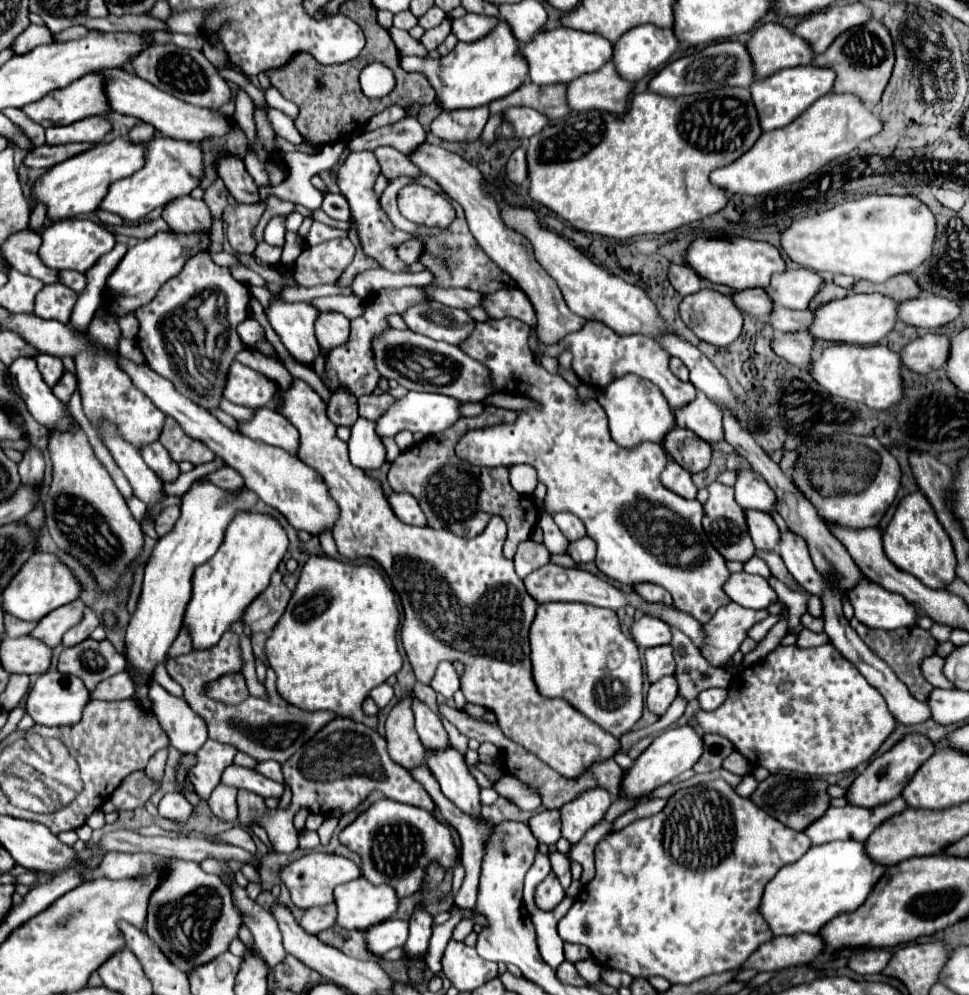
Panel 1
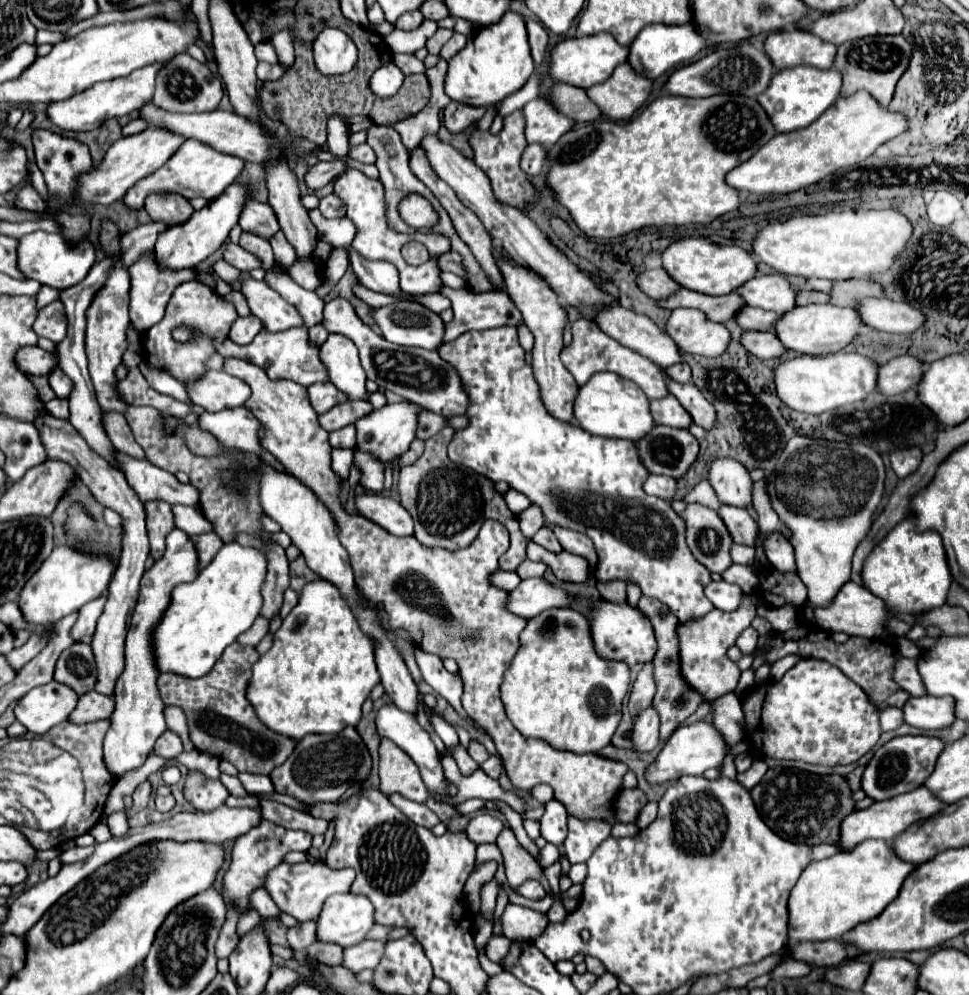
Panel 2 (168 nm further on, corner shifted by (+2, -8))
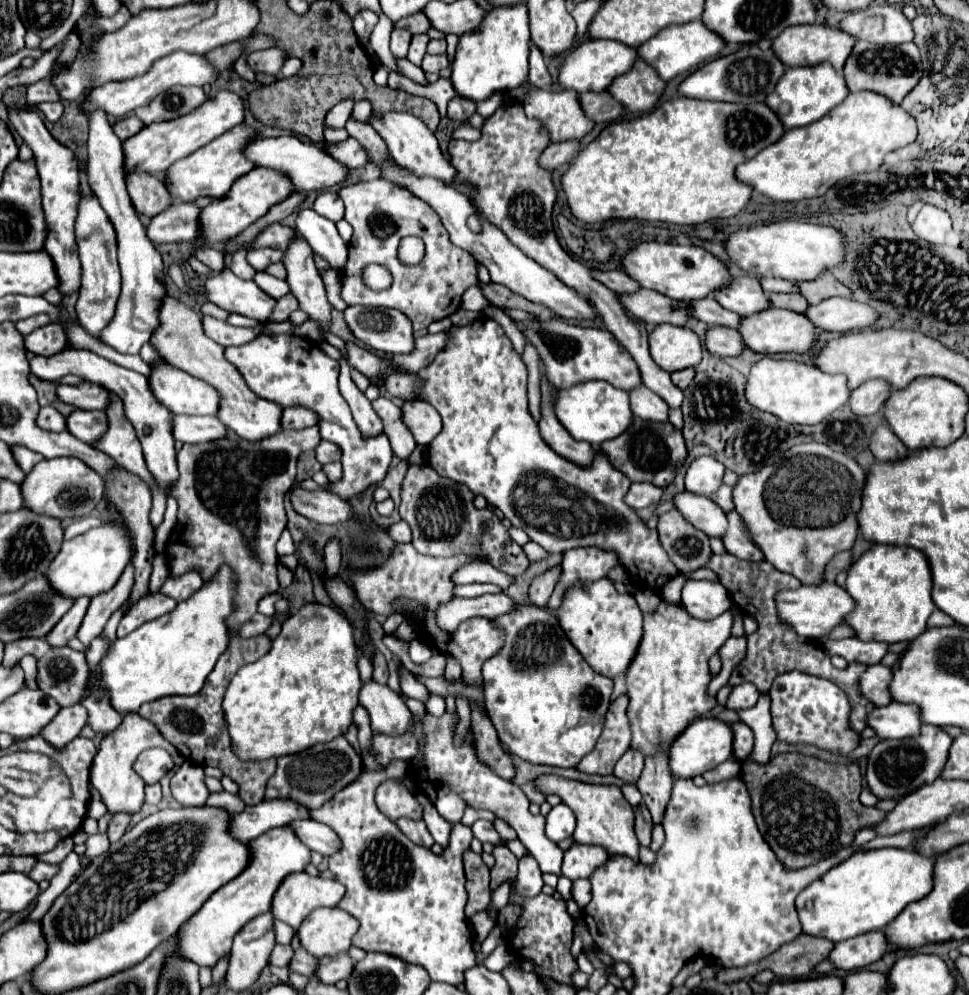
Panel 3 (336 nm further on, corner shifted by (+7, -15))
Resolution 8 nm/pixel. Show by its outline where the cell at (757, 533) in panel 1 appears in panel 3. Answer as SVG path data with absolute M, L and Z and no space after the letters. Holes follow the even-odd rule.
M679 492L673 496L677 510L707 536L721 538L725 534L725 512L711 498L691 492Z

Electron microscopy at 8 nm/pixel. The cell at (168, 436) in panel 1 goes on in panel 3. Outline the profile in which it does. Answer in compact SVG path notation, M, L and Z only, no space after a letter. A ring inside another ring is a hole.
M311 426L303 430L283 430L273 438L255 444L241 440L239 436L229 432L225 440L207 442L207 444L183 444L183 448L177 452L179 478L177 484L169 488L169 494L173 494L179 502L179 522L167 542L167 558L171 566L169 572L179 576L189 568L199 568L203 580L209 580L221 564L229 564L239 574L237 612L233 612L237 616L229 622L231 632L237 632L257 612L257 604L263 596L275 594L279 590L275 542L279 540L287 524L283 498L285 492L293 486L299 456L305 450L313 450L313 446L317 446L319 442L321 442L321 434L317 432L317 426Z

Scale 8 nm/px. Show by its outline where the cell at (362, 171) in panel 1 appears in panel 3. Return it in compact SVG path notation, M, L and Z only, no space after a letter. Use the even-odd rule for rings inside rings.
M387 180L357 182L343 186L339 190L341 200L345 202L345 220L353 226L353 238L349 242L349 262L345 268L341 298L349 306L385 306L397 308L407 314L413 322L415 332L425 330L431 322L451 316L461 306L463 292L477 284L475 260L469 252L451 244L449 234L445 232L437 212L425 202L417 200L405 188L389 184ZM403 236L419 236L425 242L425 258L419 266L403 266L397 260L397 246ZM367 264L383 264L393 274L393 286L383 292L369 290L361 280L359 272Z

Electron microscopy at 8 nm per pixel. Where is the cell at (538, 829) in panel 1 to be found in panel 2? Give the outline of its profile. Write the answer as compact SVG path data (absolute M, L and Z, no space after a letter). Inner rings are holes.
M554 799L554 801L546 803L546 813L544 813L544 817L540 819L542 837L544 837L548 843L554 843L554 845L564 843L566 833L568 833L566 821L568 821L568 813L566 813L566 809L564 809L564 805L562 805L560 801Z

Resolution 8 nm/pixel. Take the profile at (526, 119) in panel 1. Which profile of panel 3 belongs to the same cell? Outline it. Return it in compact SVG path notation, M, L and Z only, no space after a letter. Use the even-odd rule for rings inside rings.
M535 90L525 96L523 108L529 118L543 124L551 142L583 138L595 126L595 122L583 114L577 92Z

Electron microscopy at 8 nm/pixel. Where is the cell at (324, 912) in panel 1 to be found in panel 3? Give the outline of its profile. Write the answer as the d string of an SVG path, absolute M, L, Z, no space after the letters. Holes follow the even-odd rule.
M277 944L277 946L273 948L273 952L271 952L269 964L287 966L291 958L293 958L293 948L291 948L291 944Z

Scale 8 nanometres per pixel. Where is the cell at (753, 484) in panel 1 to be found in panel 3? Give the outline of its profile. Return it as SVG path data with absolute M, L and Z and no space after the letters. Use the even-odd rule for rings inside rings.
M713 456L695 458L687 470L685 488L693 494L711 496L723 484L723 474L725 474L725 466Z

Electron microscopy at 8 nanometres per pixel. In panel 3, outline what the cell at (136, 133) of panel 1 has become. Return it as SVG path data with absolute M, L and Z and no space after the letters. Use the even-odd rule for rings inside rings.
M129 114L125 116L123 120L119 120L115 126L113 126L113 132L117 134L117 138L123 142L127 138L131 138L133 134L137 134L145 124L141 124L141 120L137 120L135 114Z

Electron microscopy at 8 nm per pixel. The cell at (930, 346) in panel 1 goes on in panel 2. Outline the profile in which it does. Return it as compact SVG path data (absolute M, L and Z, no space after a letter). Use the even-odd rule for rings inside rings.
M896 357L886 365L878 367L878 387L876 391L890 397L918 385L922 377L922 363L916 357Z

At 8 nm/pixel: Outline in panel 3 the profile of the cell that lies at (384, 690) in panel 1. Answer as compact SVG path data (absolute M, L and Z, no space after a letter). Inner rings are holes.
M360 654L357 666L360 673L361 681L363 683L369 682L373 676L373 665L371 660L366 656L363 656L363 654Z

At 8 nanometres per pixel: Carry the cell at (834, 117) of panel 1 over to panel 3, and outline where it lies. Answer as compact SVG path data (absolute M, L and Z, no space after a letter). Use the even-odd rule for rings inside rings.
M853 92L829 116L805 126L787 130L773 146L763 148L755 158L737 166L737 180L775 202L795 202L823 196L835 182L849 176L877 170L883 156L911 144L917 138L915 118L875 92Z

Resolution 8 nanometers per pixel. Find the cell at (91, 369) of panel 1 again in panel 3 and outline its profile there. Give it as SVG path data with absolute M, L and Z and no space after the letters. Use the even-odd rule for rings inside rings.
M83 196L77 216L77 246L79 258L83 266L81 276L81 290L79 300L75 304L77 322L89 332L93 338L101 336L101 328L113 320L113 312L117 308L117 296L121 294L121 276L119 276L119 262L117 262L117 240L113 224L109 222L105 210L101 208L95 196Z

